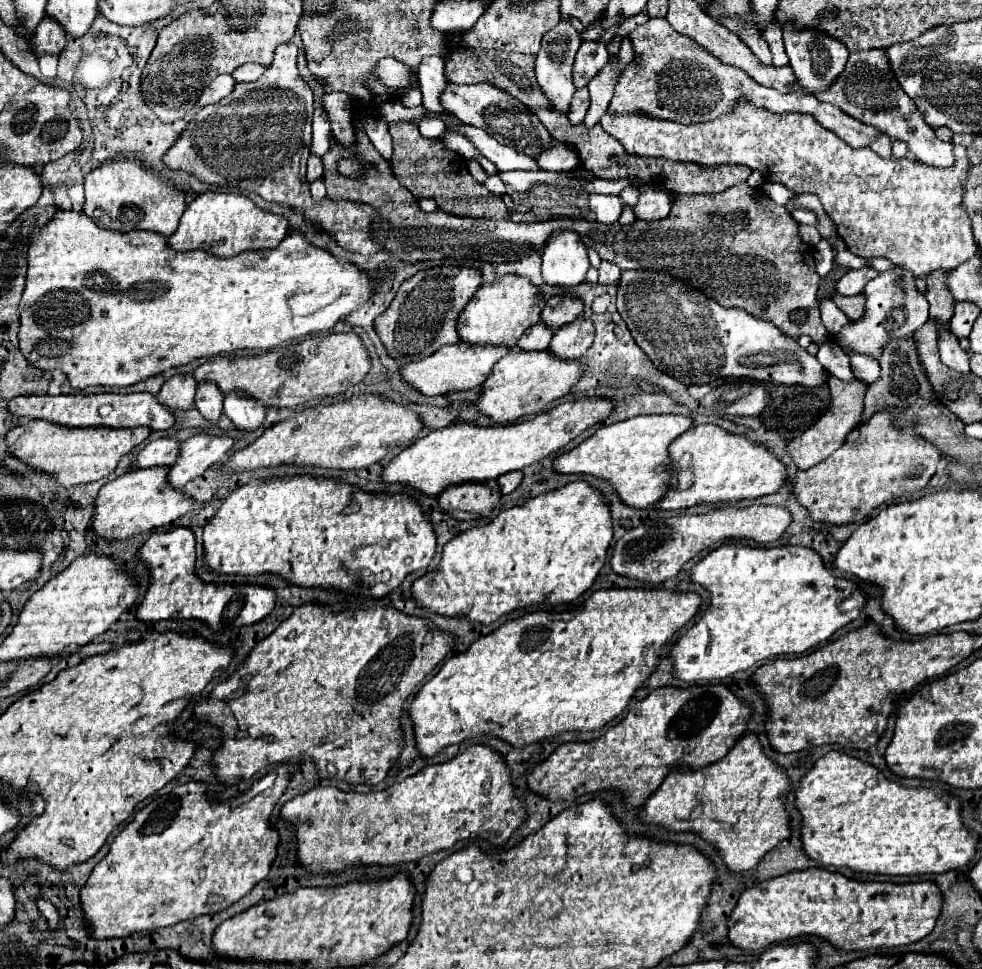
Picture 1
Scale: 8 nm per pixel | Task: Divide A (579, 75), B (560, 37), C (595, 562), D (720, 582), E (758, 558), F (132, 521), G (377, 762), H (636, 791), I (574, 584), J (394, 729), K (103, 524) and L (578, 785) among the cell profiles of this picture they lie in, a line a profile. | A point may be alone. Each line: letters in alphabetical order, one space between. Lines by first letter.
A
B
C I
D E
F K
G J
H L

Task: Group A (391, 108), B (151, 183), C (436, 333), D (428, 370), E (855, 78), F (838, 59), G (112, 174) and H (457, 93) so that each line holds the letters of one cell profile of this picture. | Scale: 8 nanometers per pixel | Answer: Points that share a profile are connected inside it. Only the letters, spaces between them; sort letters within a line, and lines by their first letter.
A
B G
C
D
E
F
H

